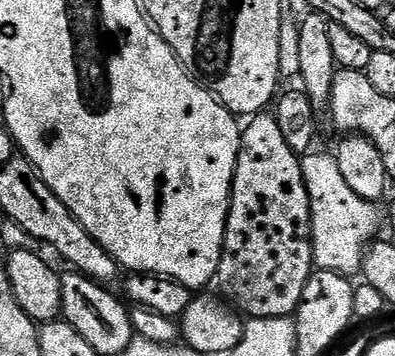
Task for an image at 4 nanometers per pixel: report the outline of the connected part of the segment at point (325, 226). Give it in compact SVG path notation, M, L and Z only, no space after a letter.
M311 152L301 159L304 184L308 188L312 208L312 244L314 265L320 270L354 276L361 271L362 259L375 241L378 230L378 206L356 196L337 168L333 153Z

